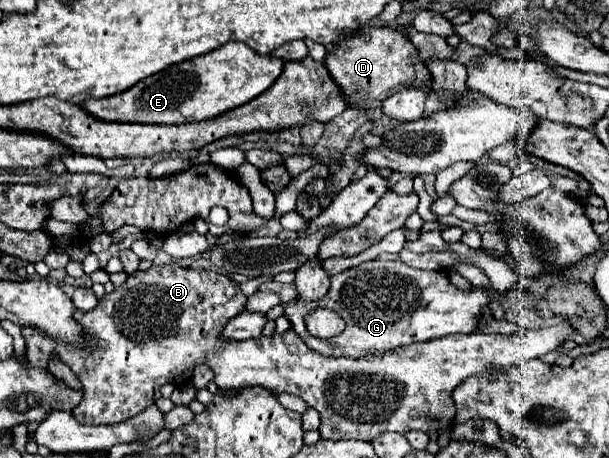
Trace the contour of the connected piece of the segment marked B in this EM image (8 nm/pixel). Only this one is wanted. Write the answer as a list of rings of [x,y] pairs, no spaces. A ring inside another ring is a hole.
[[[150,267],[146,273],[132,273],[120,287],[98,299],[92,311],[76,311],[78,323],[86,329],[92,339],[92,351],[76,349],[72,345],[52,343],[44,333],[36,329],[22,329],[26,339],[26,357],[34,367],[46,367],[50,353],[56,353],[82,383],[82,401],[72,409],[72,415],[82,425],[114,425],[128,417],[138,415],[154,401],[154,391],[166,383],[182,387],[192,379],[196,365],[206,363],[214,375],[220,389],[244,389],[260,385],[274,395],[292,393],[300,397],[308,407],[320,413],[322,425],[320,433],[324,439],[362,439],[372,441],[386,431],[408,433],[412,429],[438,431],[452,419],[452,391],[468,377],[490,377],[494,379],[500,371],[520,365],[524,361],[542,357],[558,347],[562,347],[570,335],[576,333],[570,321],[562,319],[556,325],[526,329],[520,335],[490,335],[490,333],[470,333],[470,335],[448,335],[444,339],[432,339],[422,343],[410,343],[400,349],[370,353],[358,359],[350,357],[324,357],[310,351],[306,343],[288,329],[282,335],[256,337],[246,341],[222,339],[224,325],[240,313],[246,305],[246,295],[240,291],[238,283],[230,277],[216,273],[212,269],[190,269],[190,267]]]

